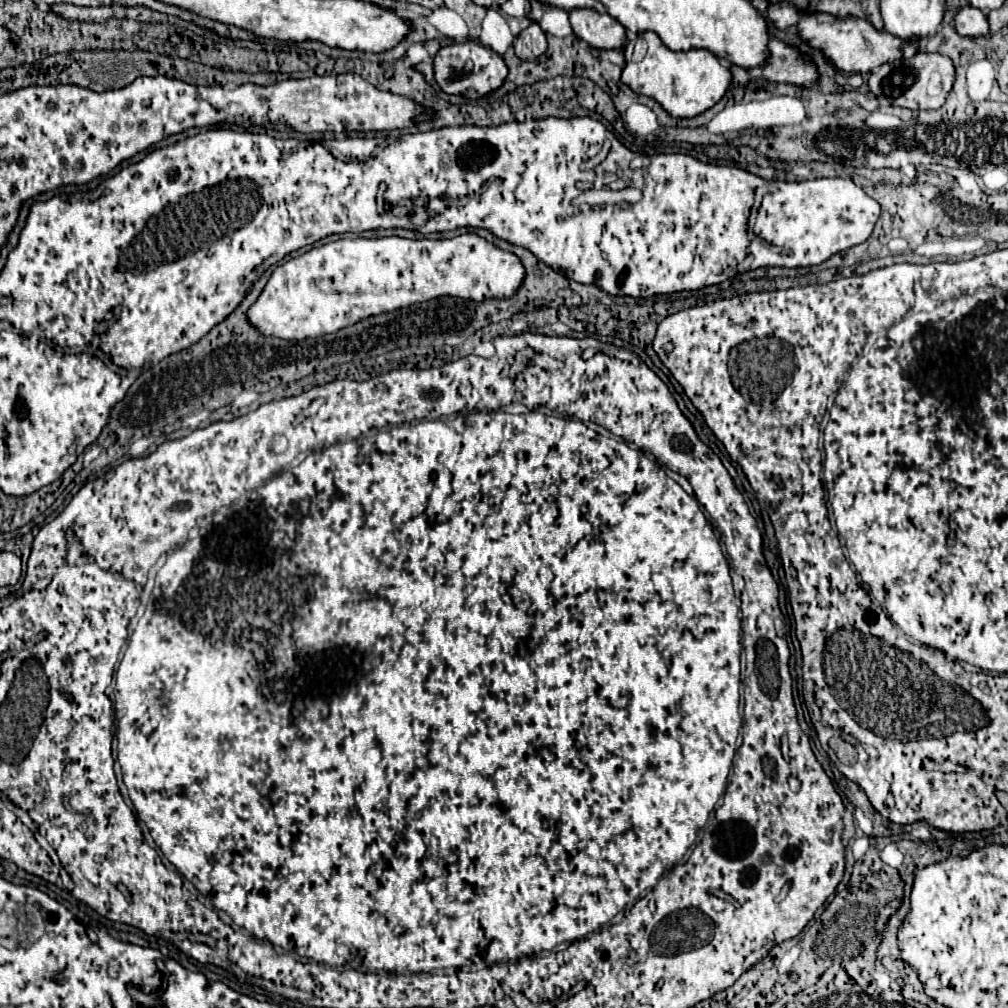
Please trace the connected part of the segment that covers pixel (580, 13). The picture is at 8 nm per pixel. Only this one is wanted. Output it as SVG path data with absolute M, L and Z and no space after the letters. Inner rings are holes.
M575 8L569 12L569 20L575 36L593 48L621 48L625 40L625 28L609 14L601 14L593 8Z

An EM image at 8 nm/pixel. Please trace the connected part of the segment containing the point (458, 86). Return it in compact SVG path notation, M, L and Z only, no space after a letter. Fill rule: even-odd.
M463 42L463 44L445 46L433 58L433 64L435 64L435 80L439 82L441 90L447 94L461 94L469 100L477 100L477 98L497 90L507 76L505 60L497 52L485 48L477 42Z

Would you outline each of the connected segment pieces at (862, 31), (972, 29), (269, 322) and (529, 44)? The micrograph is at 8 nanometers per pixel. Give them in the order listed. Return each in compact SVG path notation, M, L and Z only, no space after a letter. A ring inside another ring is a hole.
M805 14L799 22L799 36L809 42L811 48L819 48L825 56L831 58L833 66L837 70L845 72L871 72L873 68L879 68L883 64L889 64L903 56L905 46L909 40L903 40L899 36L893 36L887 30L877 30L871 22L855 16L837 18L831 14Z
M967 6L967 8L961 8L955 14L955 28L961 36L979 38L979 36L987 36L989 22L987 22L987 16L981 10Z
M463 234L451 240L405 240L399 236L377 240L341 238L337 242L311 248L303 256L291 258L283 266L275 268L263 294L247 314L249 322L253 322L253 326L257 326L257 330L261 330L265 336L305 340L337 332L369 316L393 312L397 308L439 296L459 296L475 302L485 298L509 298L509 294L521 286L523 274L525 270L515 254L499 250L475 234Z
M531 24L529 28L525 28L513 42L515 54L521 60L537 60L545 50L547 50L547 40L545 40L545 32L541 30L539 24Z

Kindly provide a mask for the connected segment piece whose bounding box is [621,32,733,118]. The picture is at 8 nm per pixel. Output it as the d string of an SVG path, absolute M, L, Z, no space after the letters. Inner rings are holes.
M643 32L641 38L649 42L647 56L641 62L631 60L631 44L625 48L627 66L623 68L621 80L635 90L637 94L645 94L655 98L671 116L675 118L695 118L709 108L713 108L731 88L733 74L725 68L715 54L709 50L687 50L687 52L673 52L669 50L655 32Z

